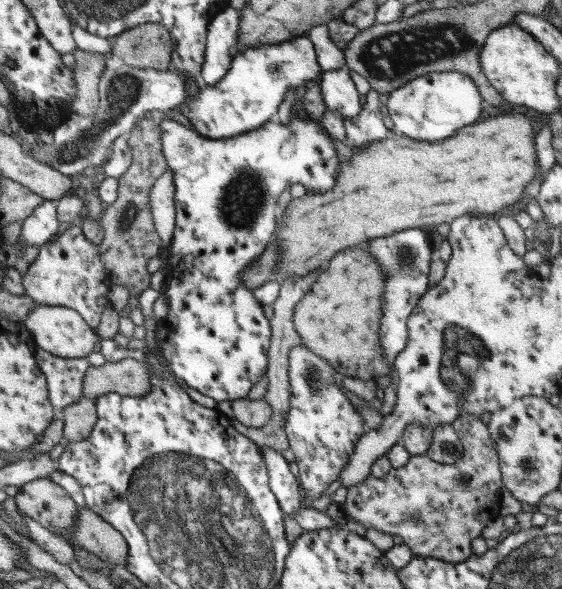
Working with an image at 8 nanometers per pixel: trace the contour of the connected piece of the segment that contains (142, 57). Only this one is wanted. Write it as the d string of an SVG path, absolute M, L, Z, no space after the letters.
M146 22L119 34L115 38L112 54L131 67L168 70L174 68L174 50L176 41L170 30L160 22Z

